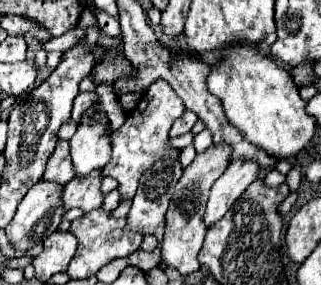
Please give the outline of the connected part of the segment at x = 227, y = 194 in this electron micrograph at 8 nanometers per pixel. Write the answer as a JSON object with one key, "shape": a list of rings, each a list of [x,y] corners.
{"shape":[[[236,158],[226,168],[226,172],[218,178],[218,182],[212,186],[206,216],[204,216],[206,226],[218,222],[230,210],[230,206],[244,194],[244,190],[258,178],[258,174],[260,174],[260,166],[256,166],[254,160]]]}

